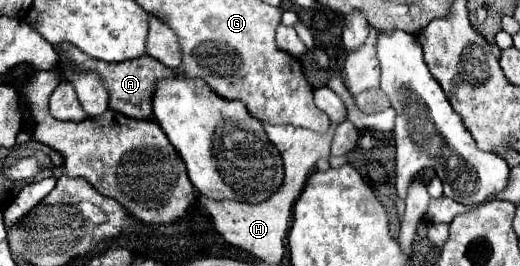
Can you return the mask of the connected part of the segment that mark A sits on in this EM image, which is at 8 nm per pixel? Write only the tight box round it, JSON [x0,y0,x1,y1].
[61,43,175,119]

